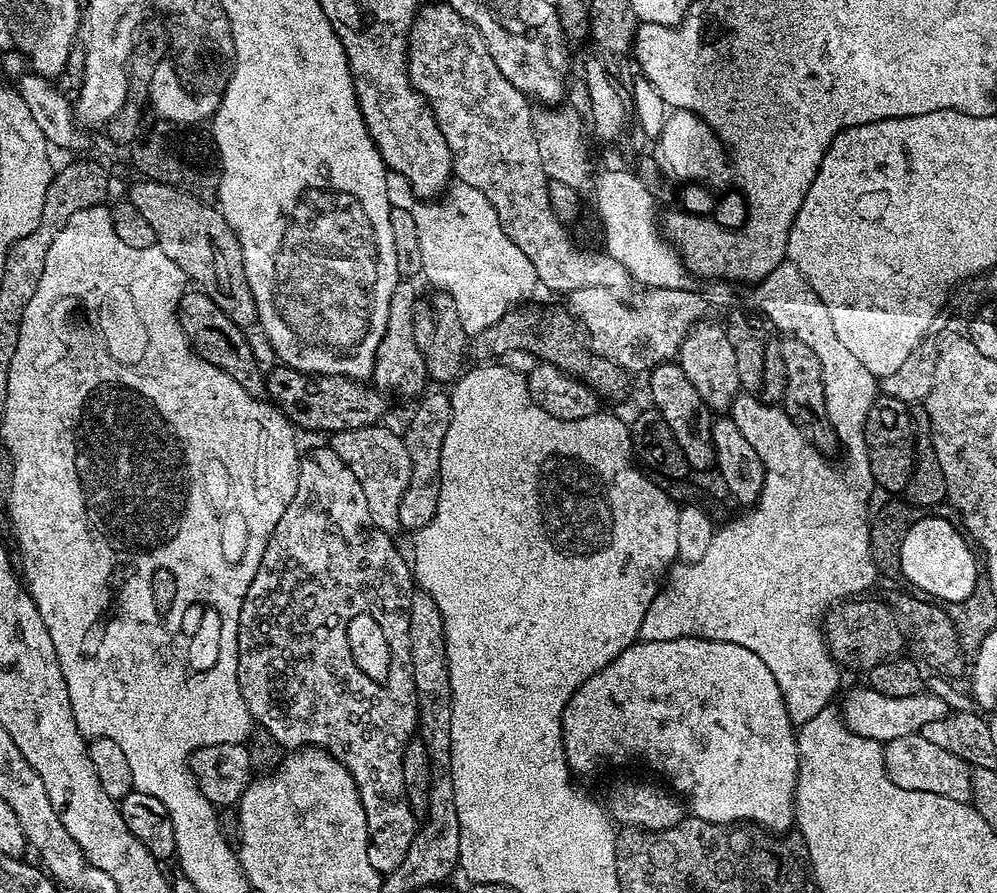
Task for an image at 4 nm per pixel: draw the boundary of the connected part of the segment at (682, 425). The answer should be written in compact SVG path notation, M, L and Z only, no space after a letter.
M665 362L647 373L648 388L652 391L653 409L666 418L666 426L674 430L674 438L678 438L678 446L682 446L684 457L689 469L704 472L713 467L716 451L712 445L712 421L710 409L702 402L698 390L694 390L690 378L686 378L686 370L680 368L679 363Z

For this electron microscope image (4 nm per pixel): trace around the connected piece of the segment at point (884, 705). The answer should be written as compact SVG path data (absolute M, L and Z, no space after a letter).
M867 686L856 688L844 700L842 715L845 724L854 734L862 734L862 738L870 738L887 742L894 738L906 738L920 733L922 726L930 722L938 722L938 718L948 715L950 709L942 698L933 696L925 690L910 698L890 698L888 694L878 694L878 690Z

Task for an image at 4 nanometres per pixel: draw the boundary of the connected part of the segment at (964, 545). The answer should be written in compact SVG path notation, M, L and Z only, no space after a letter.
M936 514L925 515L928 517L918 521L915 519L903 533L898 568L901 568L905 578L913 585L910 586L918 588L916 590L923 595L946 604L964 601L980 579L977 557L954 522L953 525L944 518L932 515Z

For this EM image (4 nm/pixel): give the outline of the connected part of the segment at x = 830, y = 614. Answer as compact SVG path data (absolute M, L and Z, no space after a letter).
M850 598L837 606L829 607L823 621L822 631L828 653L841 669L867 674L871 668L887 660L895 660L905 651L906 641L896 613L883 599Z

